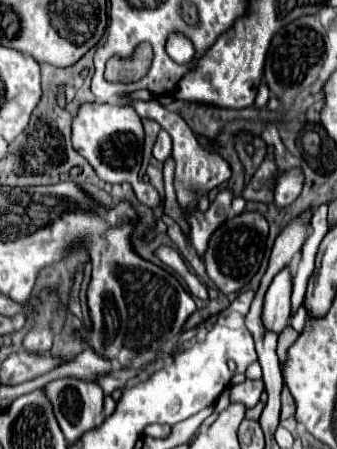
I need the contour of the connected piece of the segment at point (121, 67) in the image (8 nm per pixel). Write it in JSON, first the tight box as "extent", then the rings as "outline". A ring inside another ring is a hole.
{"extent":[104,44,152,82],"outline":[[[140,44],[132,58],[128,58],[128,60],[120,60],[120,58],[108,60],[104,74],[110,82],[136,82],[136,80],[146,76],[150,62],[152,62],[152,46]]]}

